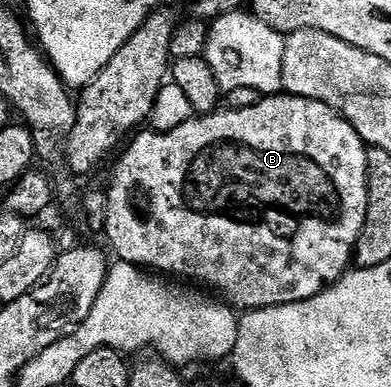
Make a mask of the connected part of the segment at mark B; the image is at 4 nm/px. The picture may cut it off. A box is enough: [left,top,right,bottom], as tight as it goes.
[105,94,369,312]

